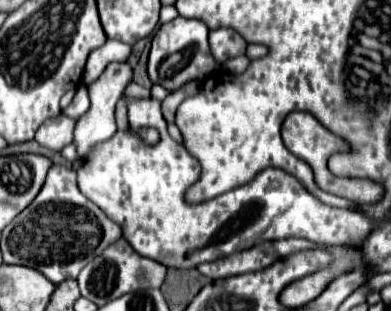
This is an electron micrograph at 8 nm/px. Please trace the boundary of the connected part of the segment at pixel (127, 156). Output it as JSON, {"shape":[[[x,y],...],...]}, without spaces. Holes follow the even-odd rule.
{"shape":[[[128,98],[128,122],[130,128],[126,132],[118,130],[110,140],[94,146],[94,154],[88,154],[82,160],[78,168],[78,188],[112,222],[118,222],[118,226],[122,226],[122,236],[138,254],[152,258],[168,268],[194,268],[202,262],[218,260],[232,252],[248,250],[264,240],[278,240],[290,236],[306,238],[316,244],[350,244],[360,242],[374,228],[374,222],[358,210],[340,210],[318,202],[296,178],[278,168],[266,168],[252,182],[202,204],[186,204],[182,198],[184,190],[200,178],[200,164],[182,144],[170,138],[166,130],[166,120],[160,112],[160,102],[152,98]],[[142,128],[156,128],[160,132],[160,140],[152,146],[146,144],[138,136]]]}

